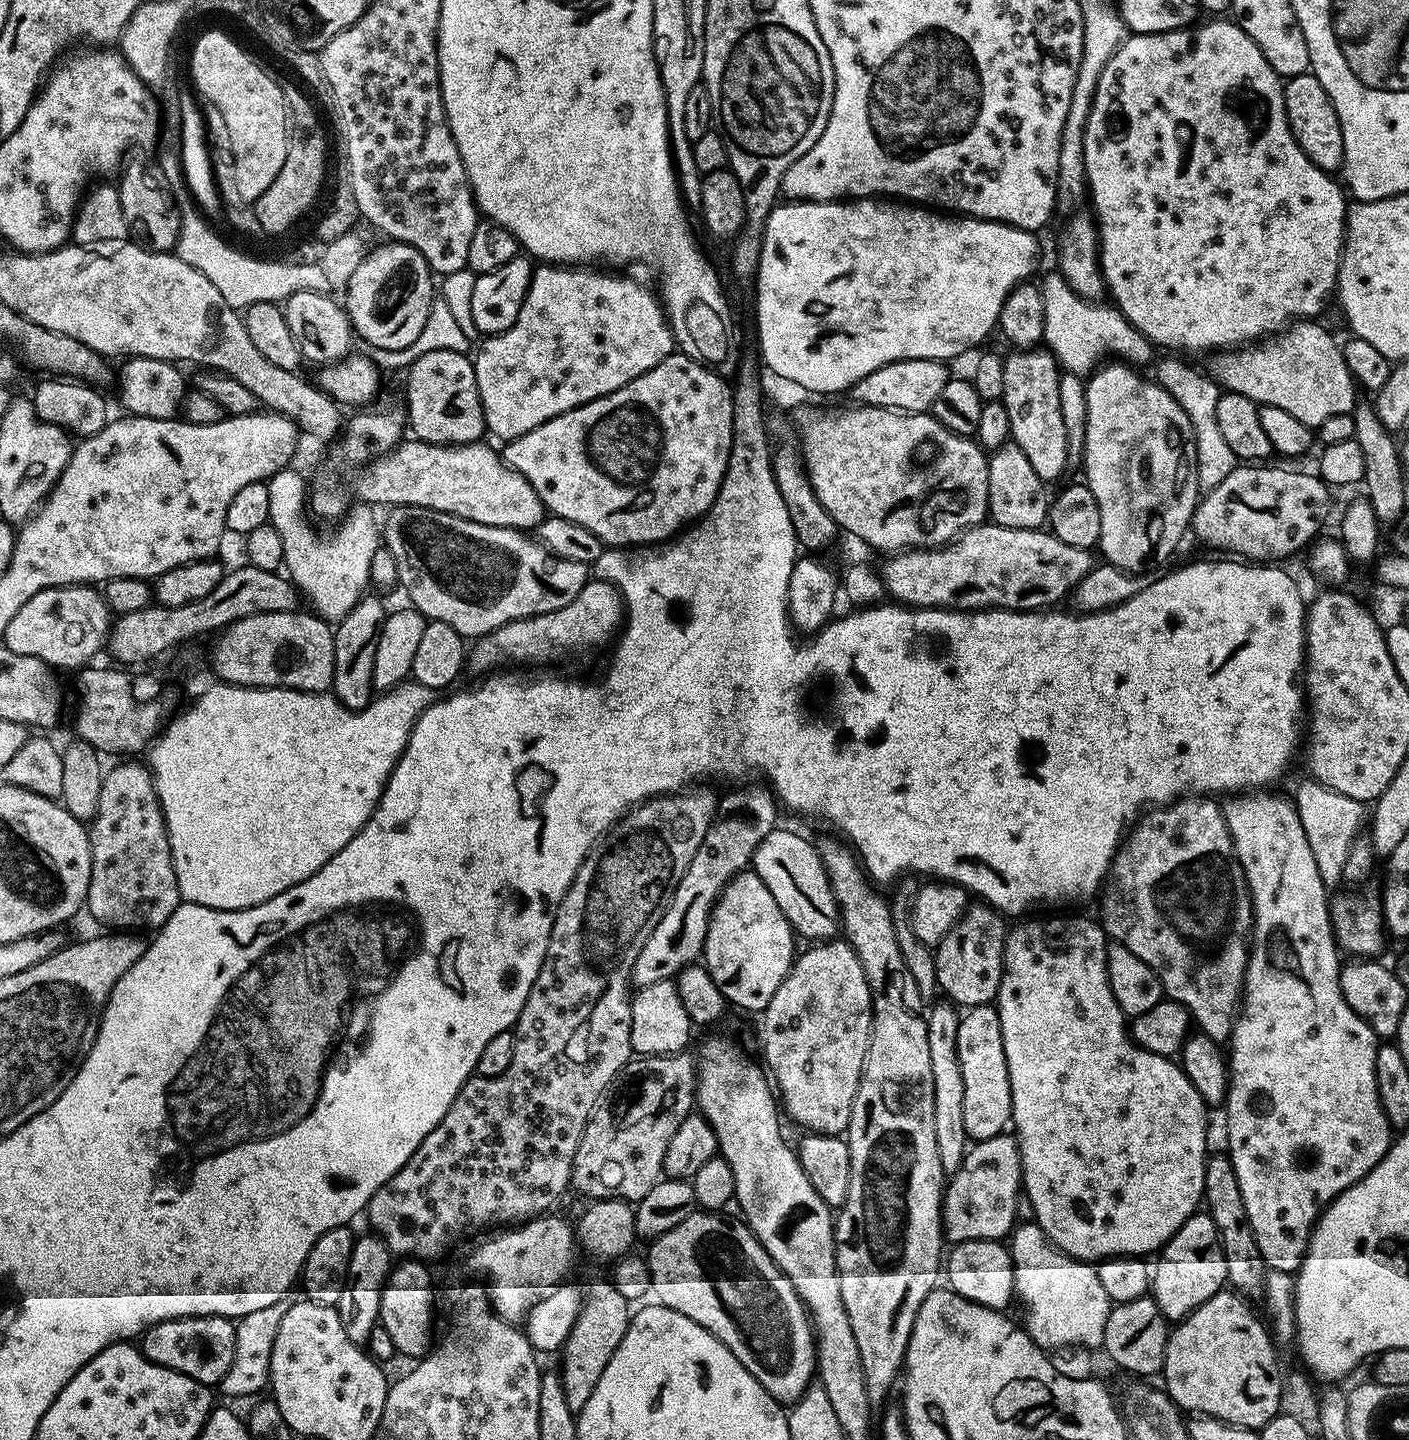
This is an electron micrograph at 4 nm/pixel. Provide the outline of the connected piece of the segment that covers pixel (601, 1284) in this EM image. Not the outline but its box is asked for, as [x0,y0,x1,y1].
[558,1278,630,1414]

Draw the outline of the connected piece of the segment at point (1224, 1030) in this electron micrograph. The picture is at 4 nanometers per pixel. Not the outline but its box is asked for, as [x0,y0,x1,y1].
[1099,795,1254,1042]

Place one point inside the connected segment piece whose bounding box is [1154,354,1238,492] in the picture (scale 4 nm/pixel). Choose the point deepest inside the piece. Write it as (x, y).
(1197, 394)

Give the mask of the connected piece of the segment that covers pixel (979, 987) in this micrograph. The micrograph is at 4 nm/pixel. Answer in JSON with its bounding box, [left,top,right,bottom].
[935,902,1009,1009]

